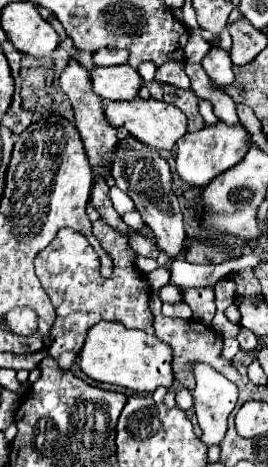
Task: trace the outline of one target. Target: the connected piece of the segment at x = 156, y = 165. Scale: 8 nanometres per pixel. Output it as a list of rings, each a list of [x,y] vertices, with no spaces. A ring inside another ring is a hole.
[[[128,135],[120,149],[114,153],[112,163],[112,177],[116,181],[116,187],[122,189],[136,205],[136,211],[142,215],[144,223],[154,231],[154,241],[160,247],[162,253],[166,253],[170,259],[166,263],[166,269],[170,271],[170,265],[182,255],[186,231],[182,225],[182,209],[180,203],[172,191],[172,179],[170,179],[170,165],[166,159],[158,155],[158,151],[150,149],[148,145],[140,143],[132,135]]]

